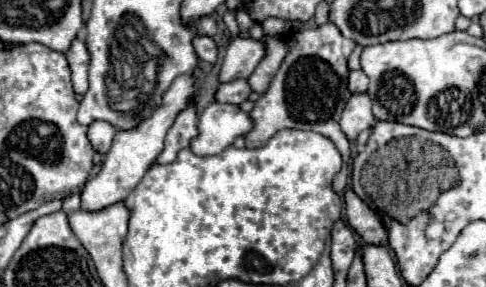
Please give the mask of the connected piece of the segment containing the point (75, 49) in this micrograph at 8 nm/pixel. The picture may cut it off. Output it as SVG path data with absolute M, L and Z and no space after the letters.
M75 39L71 43L71 49L65 53L67 55L67 61L69 61L69 67L71 67L71 81L73 81L73 89L75 93L85 93L89 89L89 83L87 83L87 69L89 69L89 51L85 47L83 41Z

